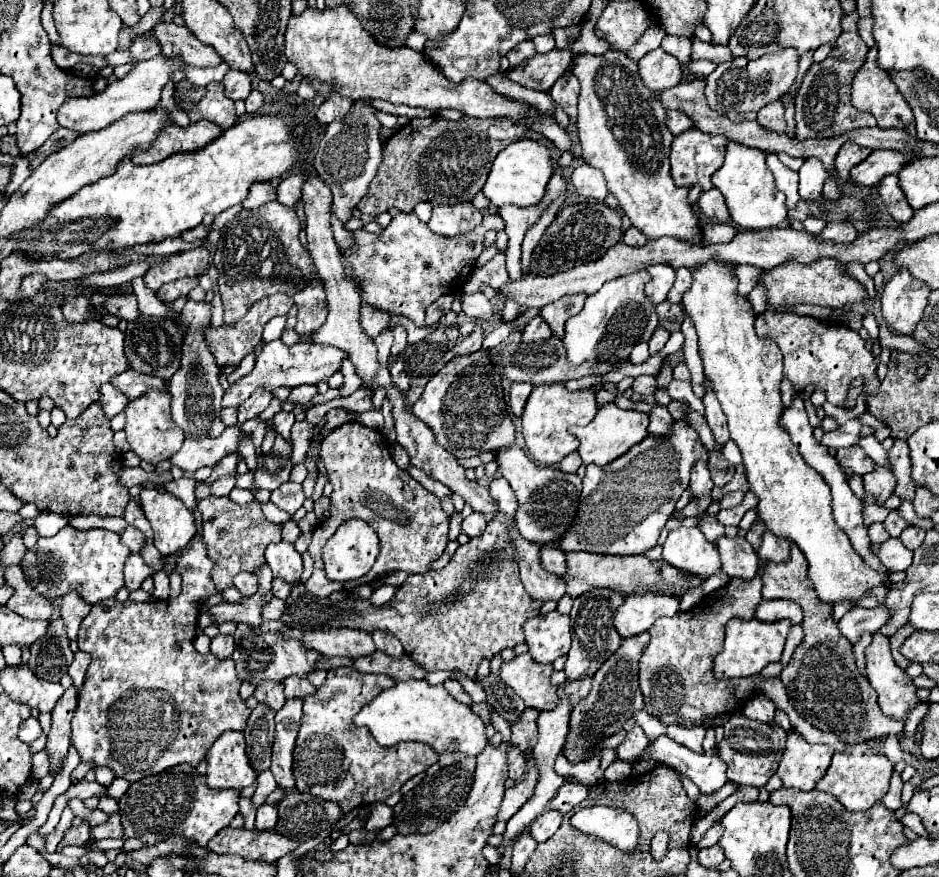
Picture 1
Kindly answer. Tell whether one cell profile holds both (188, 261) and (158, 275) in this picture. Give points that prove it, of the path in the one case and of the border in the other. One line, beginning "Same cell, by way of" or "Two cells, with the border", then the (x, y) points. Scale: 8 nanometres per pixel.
Same cell, by way of (159, 276)

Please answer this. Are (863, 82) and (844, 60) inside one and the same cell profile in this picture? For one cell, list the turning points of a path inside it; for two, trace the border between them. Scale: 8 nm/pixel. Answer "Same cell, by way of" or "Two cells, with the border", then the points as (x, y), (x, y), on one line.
Two cells, with the border (870, 49), (863, 67), (853, 78), (851, 104), (857, 110), (872, 114), (877, 121), (877, 127)

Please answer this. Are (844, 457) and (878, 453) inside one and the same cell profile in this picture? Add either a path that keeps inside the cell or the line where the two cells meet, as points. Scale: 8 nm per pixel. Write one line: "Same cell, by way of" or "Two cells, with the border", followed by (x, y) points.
Two cells, with the border (858, 444), (876, 462), (876, 465)

